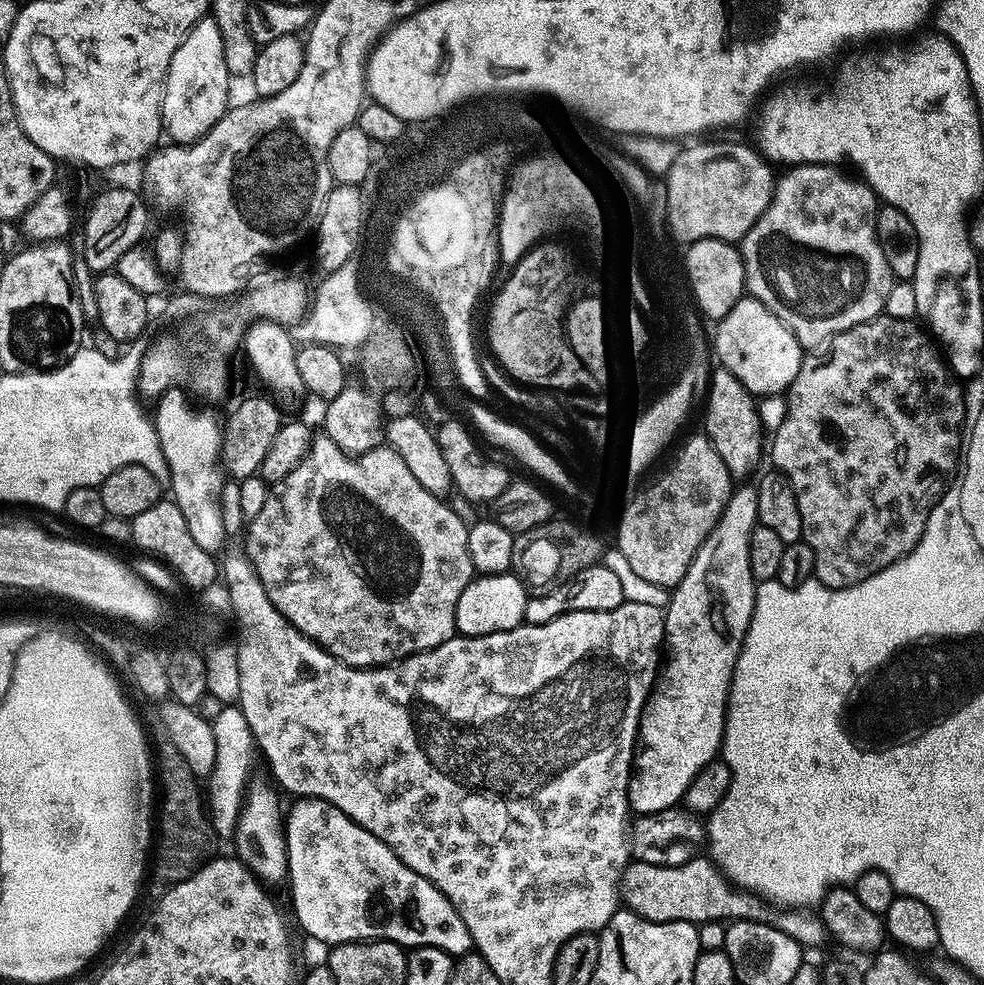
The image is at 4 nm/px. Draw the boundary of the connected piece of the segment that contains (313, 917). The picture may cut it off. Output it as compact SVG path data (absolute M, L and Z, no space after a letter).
M300 798L295 803L296 805L289 812L287 809L286 812L288 850L286 880L288 884L292 883L292 908L296 911L296 918L306 935L321 940L322 943L328 944L327 946L345 944L355 940L389 940L408 950L421 948L422 946L434 946L438 950L446 950L454 958L469 955L473 951L474 945L470 938L470 930L466 930L466 922L462 922L458 910L454 910L454 906L430 881L422 878L422 874L414 874L414 870L410 870L410 866L406 866L406 862L402 862L402 858L398 858L398 854L394 854L394 850L390 846L386 846L386 842L382 842L377 836L370 834L370 830L358 826L358 822L354 822L346 814L342 814L342 810L338 810L338 806L334 806L330 802L315 798Z

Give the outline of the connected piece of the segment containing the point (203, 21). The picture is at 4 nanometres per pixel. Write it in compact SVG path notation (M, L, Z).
M205 14L201 17L200 21L193 28L188 31L188 35L185 36L182 43L178 46L178 50L174 50L174 58L170 58L170 66L168 67L168 73L164 79L164 97L162 98L162 106L160 107L160 122L163 131L166 133L169 141L175 142L180 146L192 146L195 145L195 140L200 140L220 119L225 119L226 113L229 111L230 103L228 104L228 83L230 83L230 77L226 70L226 58L222 55L222 34L218 34L218 22L214 22L214 18L211 14Z

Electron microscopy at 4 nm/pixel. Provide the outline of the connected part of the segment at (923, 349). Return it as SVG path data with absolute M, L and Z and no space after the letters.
M881 314L873 318L873 320L861 320L853 323L851 326L845 327L843 332L838 332L835 336L831 337L830 343L827 345L829 348L828 353L824 356L824 361L822 361L821 364L810 365L809 363L807 366L804 366L797 374L797 377L794 378L791 387L788 388L786 392L786 398L788 398L788 417L781 422L780 429L776 432L776 437L774 437L773 440L770 440L772 460L776 463L773 464L775 471L784 473L784 475L788 477L788 481L792 484L792 489L794 490L796 501L798 502L798 512L802 514L802 538L808 543L810 550L814 550L814 562L816 563L816 570L814 573L815 579L820 582L826 582L829 585L849 586L855 583L860 583L866 578L870 578L874 574L878 574L884 568L889 568L894 562L901 560L903 556L910 555L913 550L916 549L916 544L922 538L922 534L926 530L926 522L930 518L930 514L934 510L934 506L938 501L940 501L940 497L948 491L950 485L953 483L954 477L958 472L958 465L962 460L962 429L965 427L965 389L962 387L961 381L950 371L945 357L942 355L941 349L934 343L933 337L929 335L929 333L925 331L925 329L921 327L915 319L912 320L903 320L900 316L887 316L887 314Z

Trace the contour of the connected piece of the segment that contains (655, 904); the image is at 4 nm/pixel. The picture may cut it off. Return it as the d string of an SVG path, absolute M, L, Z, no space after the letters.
M633 859L620 879L623 907L650 922L690 922L697 926L711 920L762 922L774 926L774 930L782 930L782 934L790 934L804 950L829 943L826 926L815 911L804 906L781 906L748 888L737 888L711 859L702 859L678 866L650 865Z

